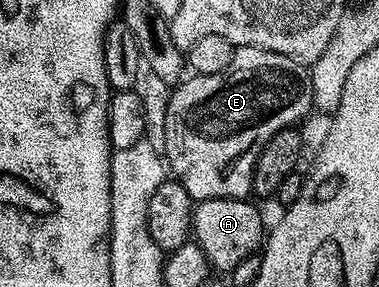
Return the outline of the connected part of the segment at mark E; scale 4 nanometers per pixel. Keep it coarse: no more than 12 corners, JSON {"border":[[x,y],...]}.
{"border":[[236,48],[164,108],[193,201],[243,200],[274,134],[313,111],[286,54]]}

